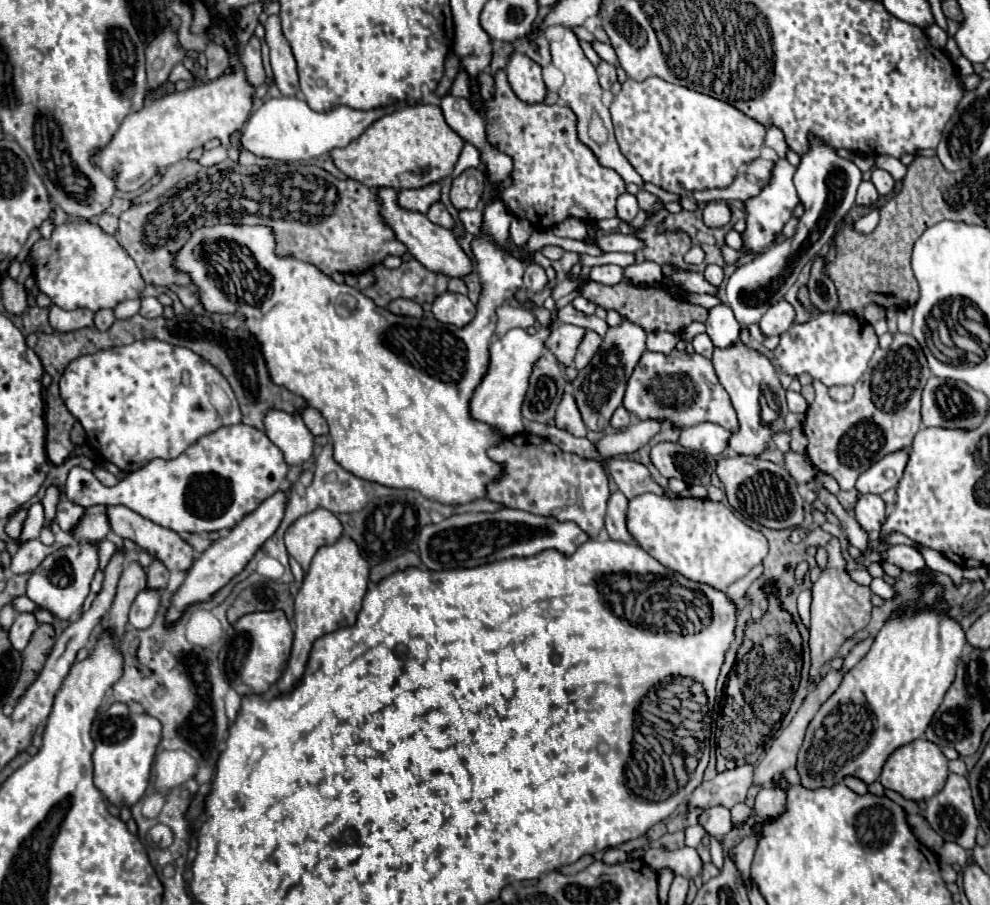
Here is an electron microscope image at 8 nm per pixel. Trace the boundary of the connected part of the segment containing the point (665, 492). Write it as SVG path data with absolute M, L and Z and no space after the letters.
M612 458L606 464L606 472L612 474L616 486L622 490L622 494L632 500L634 496L640 496L642 492L651 492L660 496L670 498L676 497L668 488L662 488L658 485L652 476L650 470L634 460L622 460L622 458Z

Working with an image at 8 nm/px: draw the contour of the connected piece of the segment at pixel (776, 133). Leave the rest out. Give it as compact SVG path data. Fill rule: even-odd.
M770 126L770 128L768 128L764 144L766 144L766 146L770 146L770 148L774 148L774 150L778 152L778 156L780 156L780 158L784 158L784 156L786 156L788 146L786 146L786 140L784 140L782 130L778 130L776 126Z

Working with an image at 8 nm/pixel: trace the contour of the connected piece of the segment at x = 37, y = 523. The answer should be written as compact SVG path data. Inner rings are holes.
M36 502L36 504L32 504L30 510L28 510L28 518L26 518L26 522L24 522L24 528L22 528L22 536L20 536L20 540L38 538L42 526L44 526L44 508L42 508L40 502Z

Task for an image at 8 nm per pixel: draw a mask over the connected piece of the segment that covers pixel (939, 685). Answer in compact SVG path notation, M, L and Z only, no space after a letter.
M922 610L912 618L900 618L900 612L892 614L874 638L870 652L842 678L838 690L820 706L812 718L796 762L796 770L802 778L800 784L808 790L818 790L822 786L838 784L844 776L860 778L864 784L876 782L886 758L896 748L920 738L928 728L930 718L954 682L956 664L964 644L966 638L960 624L952 618L946 618L944 612Z

